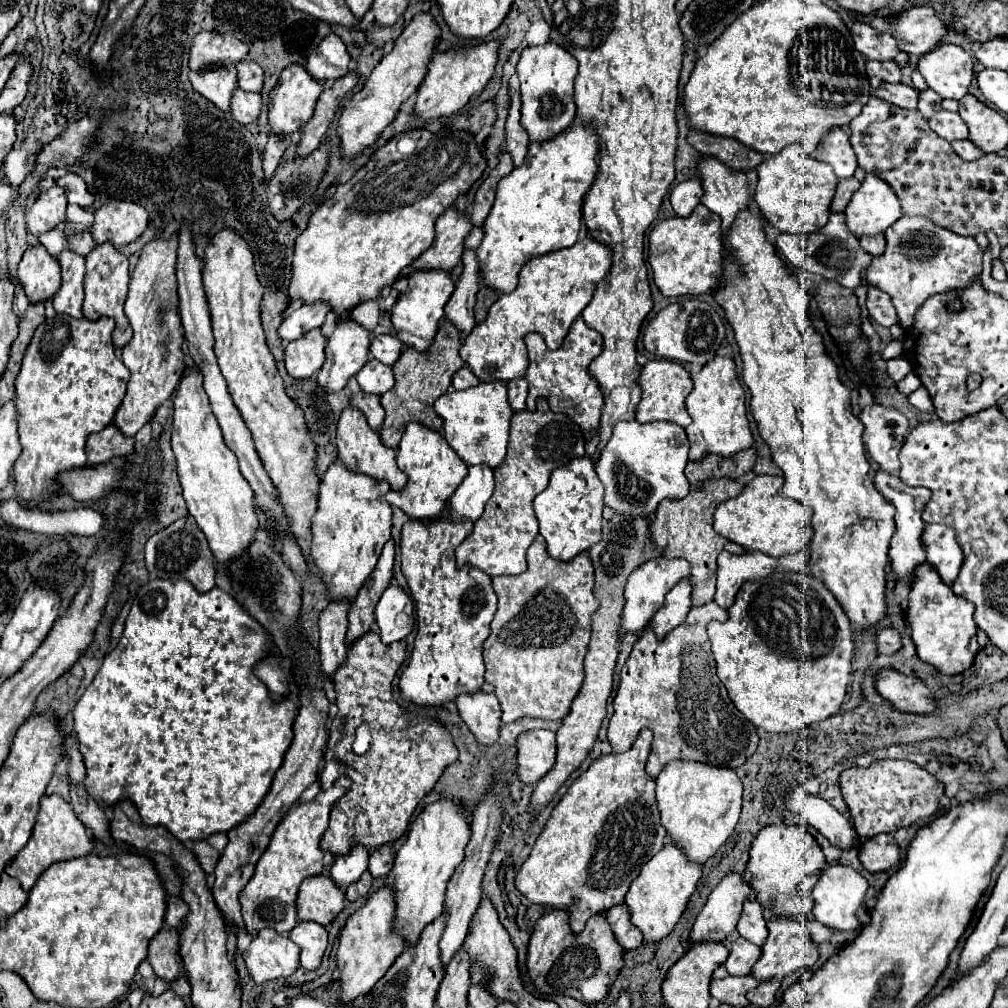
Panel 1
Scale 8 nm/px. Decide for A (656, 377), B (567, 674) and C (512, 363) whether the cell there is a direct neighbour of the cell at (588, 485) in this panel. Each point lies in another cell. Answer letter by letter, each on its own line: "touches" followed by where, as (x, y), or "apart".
A: apart
B: touches (556, 558)
C: apart

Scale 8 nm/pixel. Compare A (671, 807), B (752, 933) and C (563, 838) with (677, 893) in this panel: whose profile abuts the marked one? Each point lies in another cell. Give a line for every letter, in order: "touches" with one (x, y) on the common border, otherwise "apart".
A: touches (684, 852)
B: apart
C: touches (641, 869)

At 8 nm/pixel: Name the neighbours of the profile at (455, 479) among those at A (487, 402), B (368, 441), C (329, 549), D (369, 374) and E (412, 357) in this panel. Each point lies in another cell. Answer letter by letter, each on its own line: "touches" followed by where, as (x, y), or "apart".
A: touches (454, 450)
B: touches (401, 470)
C: touches (387, 500)
D: apart
E: touches (421, 424)

